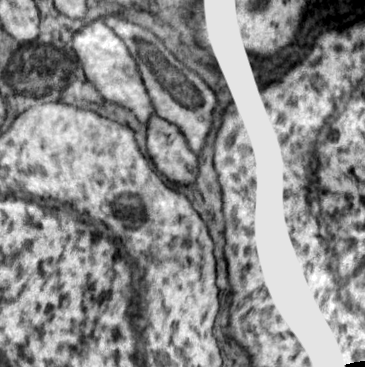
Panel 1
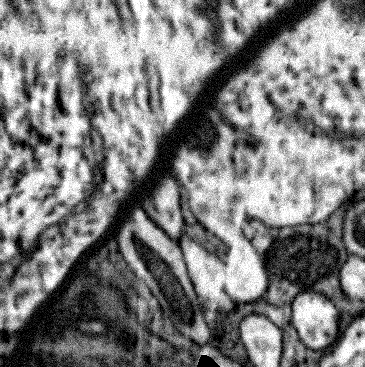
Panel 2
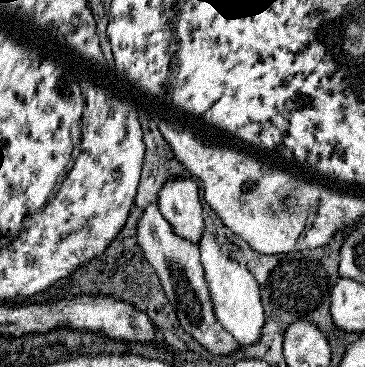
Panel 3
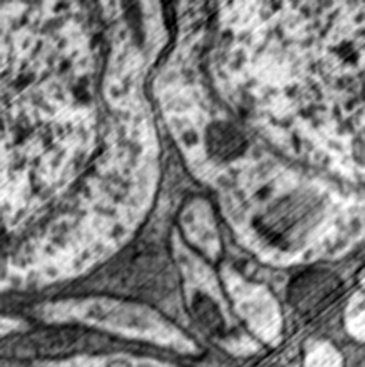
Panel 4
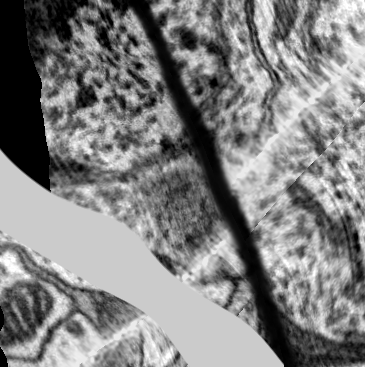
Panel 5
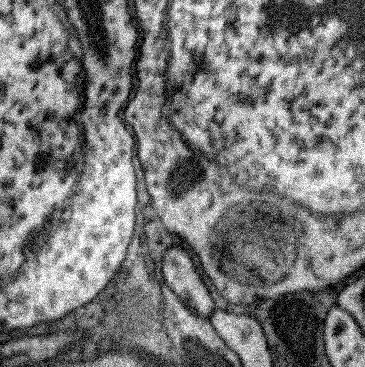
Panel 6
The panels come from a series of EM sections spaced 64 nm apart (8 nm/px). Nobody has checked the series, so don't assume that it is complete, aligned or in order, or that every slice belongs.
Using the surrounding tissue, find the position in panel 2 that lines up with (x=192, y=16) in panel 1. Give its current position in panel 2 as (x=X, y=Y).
(x=134, y=331)

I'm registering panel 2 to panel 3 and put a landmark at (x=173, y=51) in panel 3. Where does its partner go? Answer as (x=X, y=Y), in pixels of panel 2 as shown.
(x=203, y=30)

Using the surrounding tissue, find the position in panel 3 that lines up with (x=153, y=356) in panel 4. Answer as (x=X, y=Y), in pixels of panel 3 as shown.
(x=141, y=360)

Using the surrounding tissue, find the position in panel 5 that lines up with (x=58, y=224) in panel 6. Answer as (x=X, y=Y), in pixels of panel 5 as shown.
(x=316, y=225)

